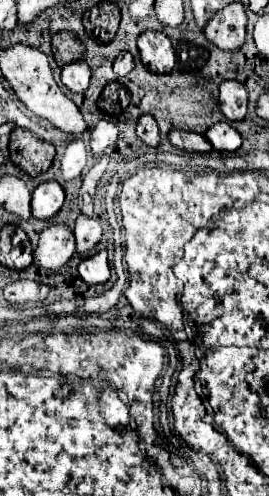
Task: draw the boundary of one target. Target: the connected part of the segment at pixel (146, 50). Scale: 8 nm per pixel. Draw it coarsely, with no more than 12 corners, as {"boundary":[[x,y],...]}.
{"boundary":[[146,31],[138,37],[142,63],[150,73],[174,69],[172,43]]}

